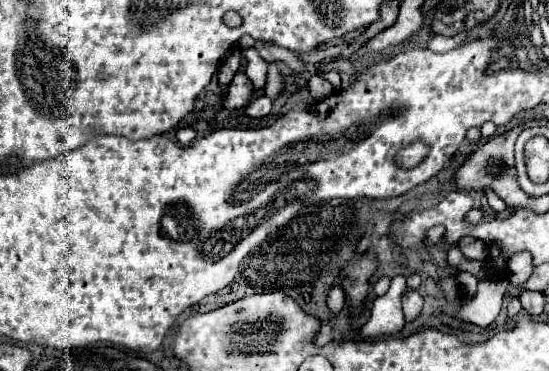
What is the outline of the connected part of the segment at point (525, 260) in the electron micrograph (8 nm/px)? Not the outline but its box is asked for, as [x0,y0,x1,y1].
[507,251,533,287]

